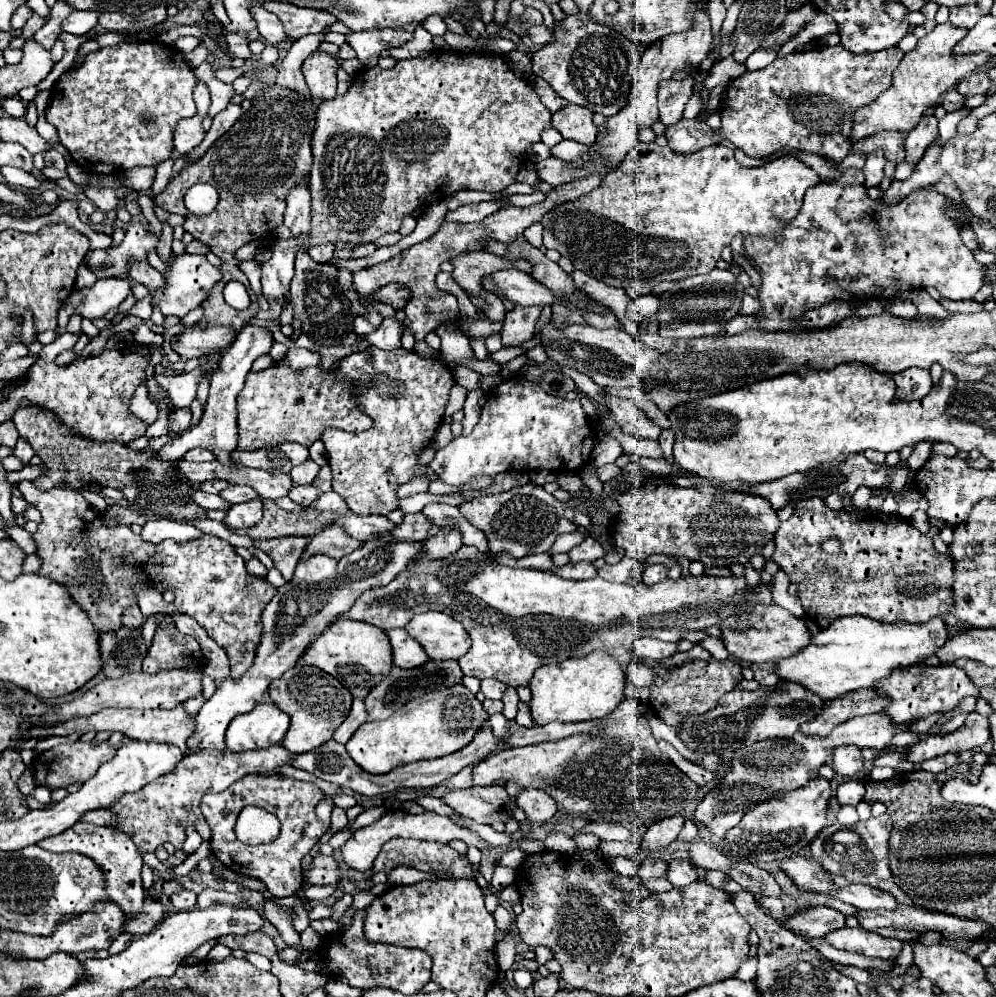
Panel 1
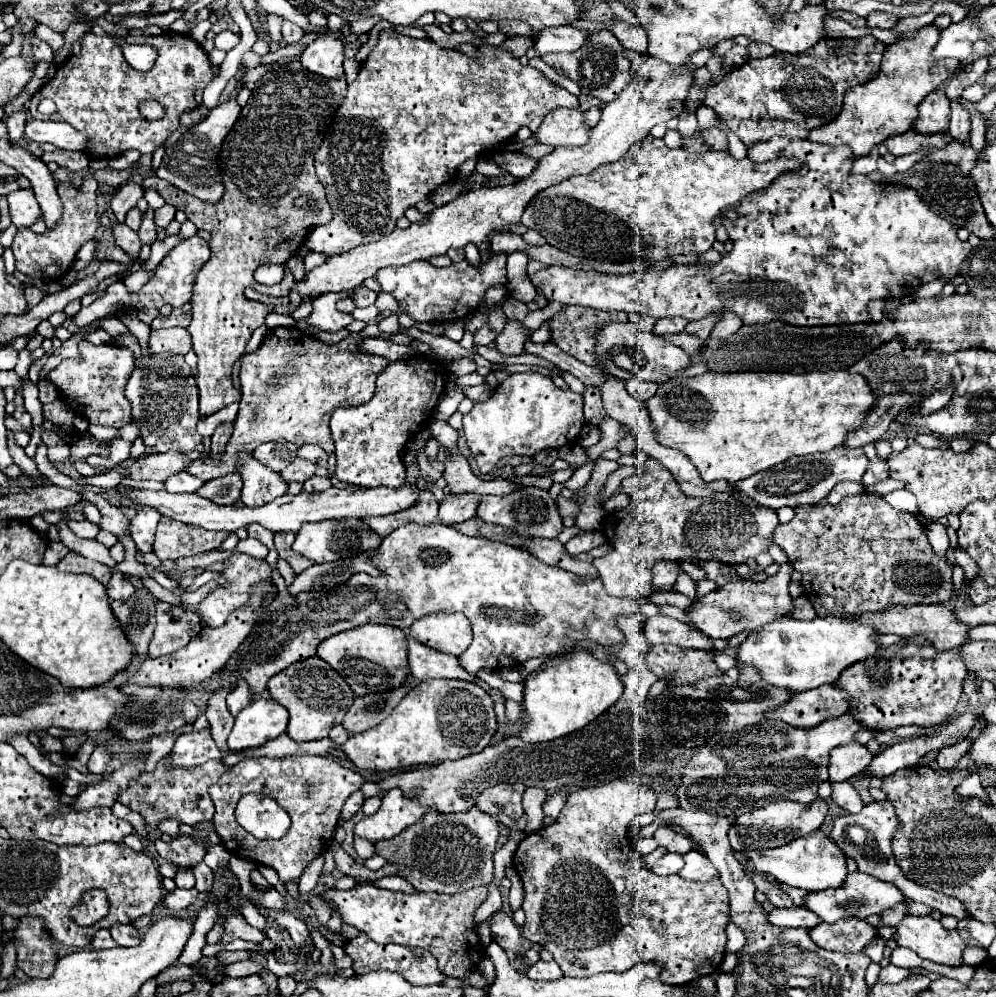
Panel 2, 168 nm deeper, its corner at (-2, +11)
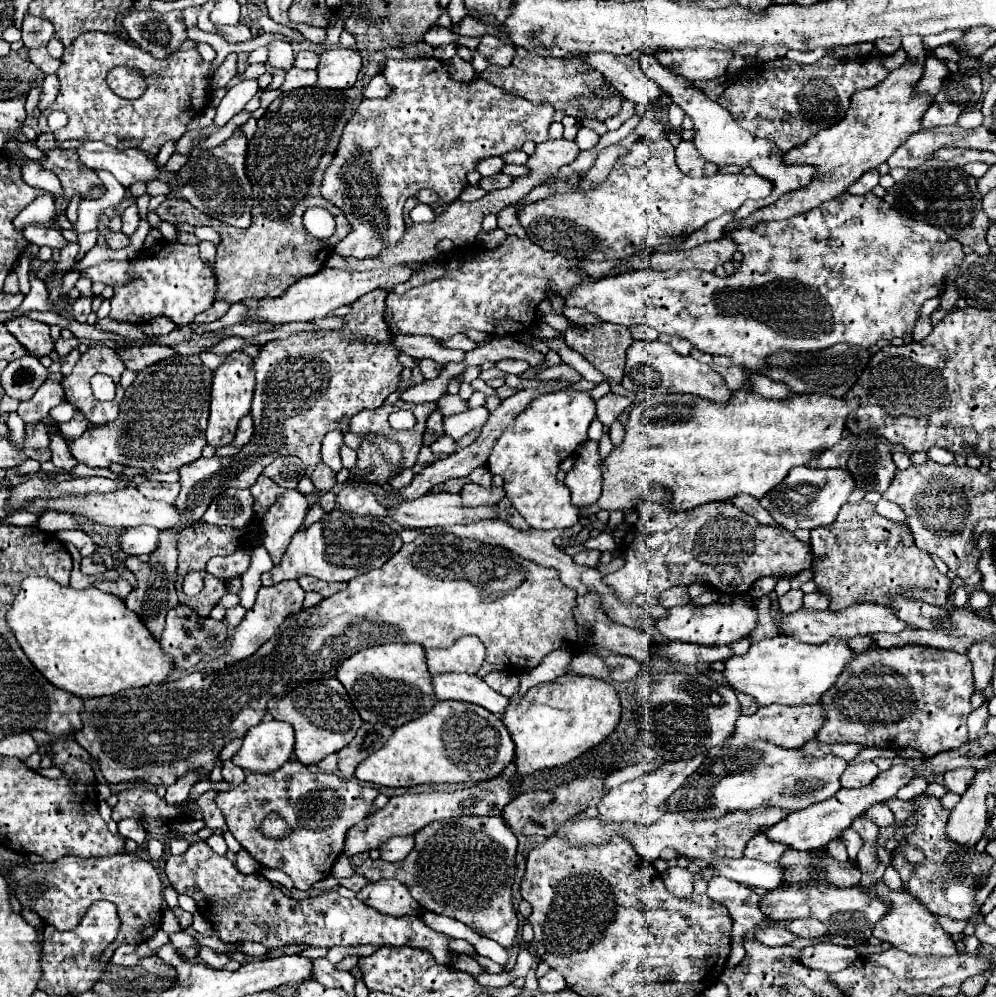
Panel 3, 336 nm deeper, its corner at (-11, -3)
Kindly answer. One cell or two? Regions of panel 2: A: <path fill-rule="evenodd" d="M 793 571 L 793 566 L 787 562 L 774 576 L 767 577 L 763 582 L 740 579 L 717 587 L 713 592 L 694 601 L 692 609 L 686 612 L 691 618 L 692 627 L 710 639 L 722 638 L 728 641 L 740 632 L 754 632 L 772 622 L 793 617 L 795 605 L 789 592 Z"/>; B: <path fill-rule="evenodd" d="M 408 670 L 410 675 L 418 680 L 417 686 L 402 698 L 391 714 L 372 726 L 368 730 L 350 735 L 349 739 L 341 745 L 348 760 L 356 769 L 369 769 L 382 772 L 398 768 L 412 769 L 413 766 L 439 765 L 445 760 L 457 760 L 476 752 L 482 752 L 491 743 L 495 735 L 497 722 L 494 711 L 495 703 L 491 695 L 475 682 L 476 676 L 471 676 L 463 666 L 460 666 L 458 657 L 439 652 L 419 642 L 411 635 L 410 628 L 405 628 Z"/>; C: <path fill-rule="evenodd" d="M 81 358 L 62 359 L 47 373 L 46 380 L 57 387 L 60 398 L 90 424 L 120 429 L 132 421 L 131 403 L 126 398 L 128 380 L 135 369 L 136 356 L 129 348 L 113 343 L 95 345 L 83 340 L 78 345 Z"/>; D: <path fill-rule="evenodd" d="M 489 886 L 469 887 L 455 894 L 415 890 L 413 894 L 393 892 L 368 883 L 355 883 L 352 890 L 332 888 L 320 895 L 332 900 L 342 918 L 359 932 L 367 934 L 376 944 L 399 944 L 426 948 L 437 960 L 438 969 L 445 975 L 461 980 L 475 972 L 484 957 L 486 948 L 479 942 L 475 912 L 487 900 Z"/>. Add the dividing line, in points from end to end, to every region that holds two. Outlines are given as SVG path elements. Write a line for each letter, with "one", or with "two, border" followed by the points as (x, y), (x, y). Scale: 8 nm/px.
A: one
B: two, border (418, 681), (428, 677), (446, 677), (460, 678), (475, 683)
C: one
D: one

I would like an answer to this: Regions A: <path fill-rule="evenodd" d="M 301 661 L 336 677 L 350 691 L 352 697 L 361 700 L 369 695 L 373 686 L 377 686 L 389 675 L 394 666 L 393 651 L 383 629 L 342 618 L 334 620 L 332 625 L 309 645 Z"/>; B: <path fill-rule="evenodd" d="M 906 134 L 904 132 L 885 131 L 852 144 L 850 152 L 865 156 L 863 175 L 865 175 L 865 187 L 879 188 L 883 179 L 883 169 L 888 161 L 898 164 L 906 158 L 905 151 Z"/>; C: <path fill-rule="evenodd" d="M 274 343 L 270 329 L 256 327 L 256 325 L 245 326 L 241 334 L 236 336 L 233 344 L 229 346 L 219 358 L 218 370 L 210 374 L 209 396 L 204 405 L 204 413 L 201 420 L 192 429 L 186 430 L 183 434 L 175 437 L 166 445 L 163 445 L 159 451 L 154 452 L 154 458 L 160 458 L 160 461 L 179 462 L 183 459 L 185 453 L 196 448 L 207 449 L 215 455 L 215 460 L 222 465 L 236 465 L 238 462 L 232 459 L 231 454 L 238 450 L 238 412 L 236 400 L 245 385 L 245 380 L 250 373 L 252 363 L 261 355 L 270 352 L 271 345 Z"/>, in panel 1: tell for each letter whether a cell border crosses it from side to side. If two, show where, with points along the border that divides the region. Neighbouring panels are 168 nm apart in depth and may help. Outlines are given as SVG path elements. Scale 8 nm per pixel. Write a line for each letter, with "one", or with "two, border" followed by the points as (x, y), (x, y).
A: one
B: two, border (865, 156), (869, 152), (879, 149), (887, 161)
C: one

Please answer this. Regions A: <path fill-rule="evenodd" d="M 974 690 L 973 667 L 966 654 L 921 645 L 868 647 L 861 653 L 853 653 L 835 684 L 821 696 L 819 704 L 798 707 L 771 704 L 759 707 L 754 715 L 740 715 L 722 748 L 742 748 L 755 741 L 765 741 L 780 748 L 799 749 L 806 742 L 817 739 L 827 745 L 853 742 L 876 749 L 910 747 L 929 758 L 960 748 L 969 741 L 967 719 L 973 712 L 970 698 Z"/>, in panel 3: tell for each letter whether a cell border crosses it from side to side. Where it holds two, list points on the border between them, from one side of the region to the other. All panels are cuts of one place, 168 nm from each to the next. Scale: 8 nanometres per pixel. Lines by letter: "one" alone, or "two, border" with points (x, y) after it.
A: two, border (819, 703), (824, 719), (815, 733), (816, 738)

